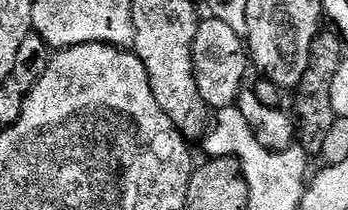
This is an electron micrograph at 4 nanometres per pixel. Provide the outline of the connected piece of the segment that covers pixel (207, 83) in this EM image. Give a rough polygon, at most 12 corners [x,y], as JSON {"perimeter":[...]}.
{"perimeter":[[201,19],[192,61],[212,110],[233,107],[250,72],[245,37]]}

